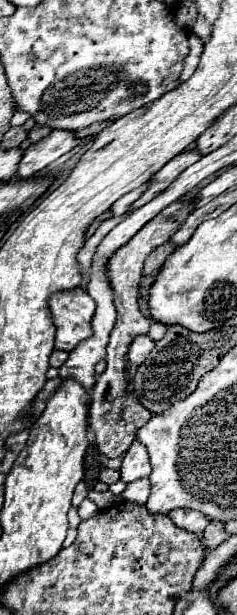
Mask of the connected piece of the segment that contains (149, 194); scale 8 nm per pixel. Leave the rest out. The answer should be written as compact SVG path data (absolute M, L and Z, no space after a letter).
M183 151L179 153L175 159L171 159L171 163L165 163L149 181L147 181L147 189L145 193L131 203L129 211L135 211L139 207L143 207L145 203L149 203L155 195L159 195L161 191L165 191L187 167L191 167L193 163L197 163L201 159L199 151Z

